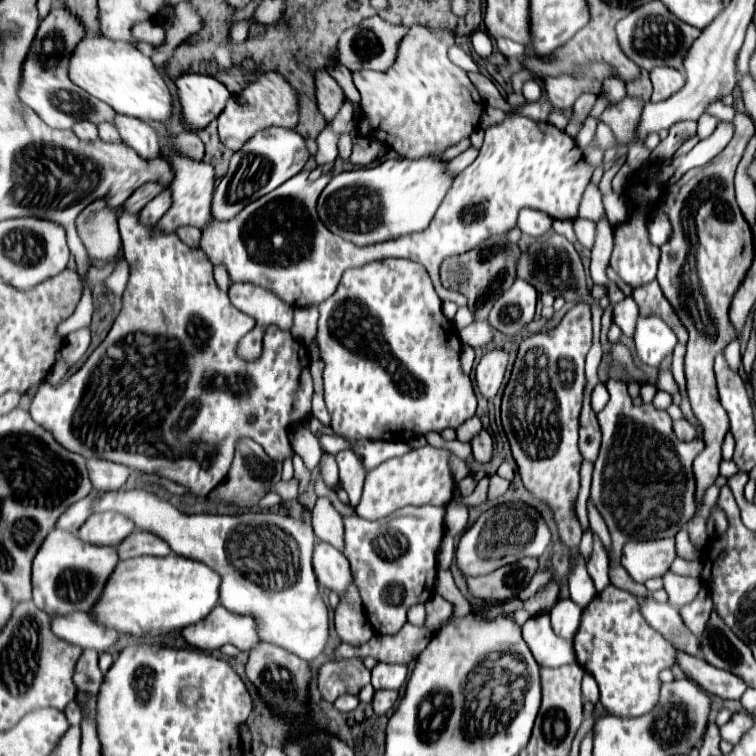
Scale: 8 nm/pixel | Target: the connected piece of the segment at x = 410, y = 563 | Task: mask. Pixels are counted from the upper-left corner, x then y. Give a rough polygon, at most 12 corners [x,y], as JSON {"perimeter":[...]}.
{"perimeter":[[444,509],[346,515],[370,625],[398,633],[434,593]]}

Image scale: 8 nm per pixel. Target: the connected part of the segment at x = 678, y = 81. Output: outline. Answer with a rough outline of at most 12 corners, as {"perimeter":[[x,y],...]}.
{"perimeter":[[668,67],[650,71],[654,93],[664,101],[684,85],[684,73]]}

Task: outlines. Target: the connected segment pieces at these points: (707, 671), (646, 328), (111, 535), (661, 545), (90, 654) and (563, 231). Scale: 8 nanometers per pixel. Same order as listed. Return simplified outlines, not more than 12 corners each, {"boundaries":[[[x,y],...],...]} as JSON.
{"boundaries":[[[696,655],[678,665],[704,691],[740,699],[744,681]],[[660,317],[636,321],[636,357],[658,367],[676,345]],[[94,513],[78,537],[120,545],[136,529],[122,513]],[[674,539],[628,541],[620,563],[634,581],[662,577]],[[98,653],[80,655],[74,681],[86,693],[98,693],[102,671]],[[554,221],[554,231],[576,243],[574,221]]]}

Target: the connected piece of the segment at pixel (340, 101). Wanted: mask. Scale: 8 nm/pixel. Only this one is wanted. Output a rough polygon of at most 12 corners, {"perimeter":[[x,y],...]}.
{"perimeter":[[316,71],[316,99],[324,117],[344,105],[346,95],[332,75]]}

